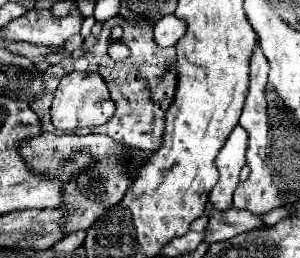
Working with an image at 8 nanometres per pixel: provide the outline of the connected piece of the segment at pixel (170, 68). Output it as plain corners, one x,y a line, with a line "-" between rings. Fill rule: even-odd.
120,16
110,18
108,22
104,22
100,36
86,38
84,48
88,48
88,56
82,58
82,70
100,72
110,88
112,100
116,102
116,114
110,122
99,128
100,132
118,140
124,146
142,148
148,152
156,152
156,148
160,148
162,144
164,112
168,110
168,104
172,104
172,96
176,90
176,48
156,46
152,28
154,24
146,20
130,24
-
116,24
124,28
122,42
130,48
130,56
122,62
116,62
106,54
106,48
110,44
110,32

